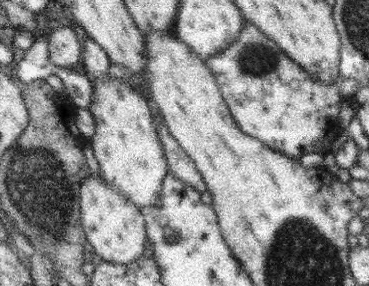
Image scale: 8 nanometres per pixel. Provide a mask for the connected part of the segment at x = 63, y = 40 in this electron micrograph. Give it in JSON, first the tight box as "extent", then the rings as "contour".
{"extent":[49,26,84,68],"contour":[[[68,26],[59,27],[49,35],[50,58],[61,67],[74,68],[84,61],[84,44],[79,35]]]}

